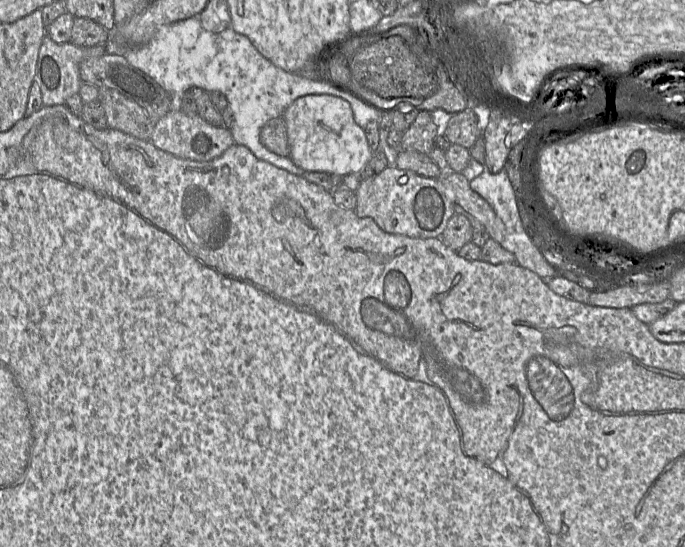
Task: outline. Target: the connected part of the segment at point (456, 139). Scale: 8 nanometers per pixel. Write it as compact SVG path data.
M467 108L462 112L452 114L444 136L451 144L469 149L480 138L477 118L473 110Z

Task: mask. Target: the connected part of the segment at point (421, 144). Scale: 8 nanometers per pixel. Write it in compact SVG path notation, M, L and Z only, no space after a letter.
M420 111L411 126L402 134L401 151L429 154L435 147L437 126L431 111Z

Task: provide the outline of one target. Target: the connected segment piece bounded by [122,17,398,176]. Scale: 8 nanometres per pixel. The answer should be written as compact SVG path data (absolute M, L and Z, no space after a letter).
M199 17L188 18L161 27L155 32L149 42L126 50L122 56L131 66L144 72L168 92L174 99L174 108L175 103L182 99L191 88L200 88L208 93L212 91L223 93L234 113L234 122L231 129L229 129L234 143L247 147L258 159L268 162L292 175L302 176L305 171L298 167L290 157L282 157L269 151L260 141L260 132L269 120L282 116L296 99L306 95L327 94L347 101L351 107L355 123L363 130L369 122L379 123L378 151L385 156L388 167L395 167L398 151L391 148L387 143L389 131L380 129L380 115L376 111L365 106L351 95L339 91L326 83L317 81L314 77L290 73L275 66L258 52L247 37L235 32L231 26L221 32L213 33L202 27Z

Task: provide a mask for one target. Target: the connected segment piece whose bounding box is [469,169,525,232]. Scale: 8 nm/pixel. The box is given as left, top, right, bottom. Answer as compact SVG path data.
M485 169L479 176L469 181L469 185L492 207L508 230L525 231L519 217L515 195L505 170L493 174Z

